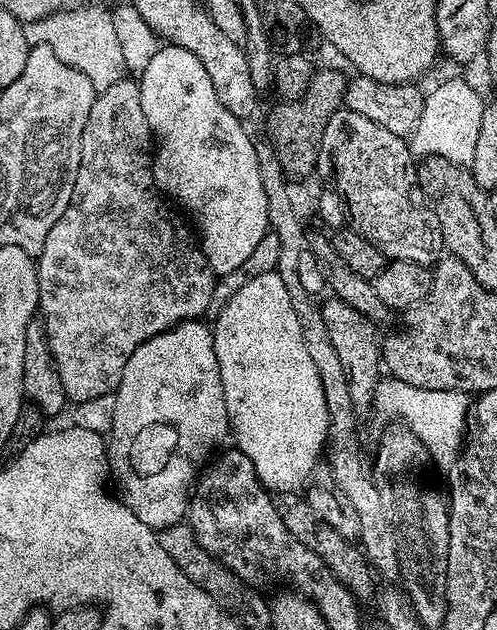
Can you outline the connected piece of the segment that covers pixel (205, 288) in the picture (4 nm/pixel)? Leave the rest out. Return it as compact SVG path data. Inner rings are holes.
M125 77L111 85L109 89L96 94L93 108L89 111L89 118L82 134L81 161L77 169L77 181L71 204L67 206L65 213L61 213L57 225L53 225L53 229L49 229L49 237L45 237L45 249L41 249L41 253L37 257L39 269L38 314L43 321L51 355L55 358L55 372L57 377L61 377L61 385L72 404L87 403L90 399L101 398L102 395L110 396L119 387L121 373L125 373L125 361L129 361L129 357L133 353L133 349L137 349L137 345L145 345L145 341L149 341L149 337L157 337L169 330L170 327L184 323L187 319L203 317L203 314L208 314L211 306L217 276L207 263L207 258L203 255L203 248L199 246L196 236L193 234L192 228L185 222L184 216L178 210L171 211L172 204L157 190L155 178L151 172L152 162L153 136L145 119L145 111L141 106L139 85L136 80Z

